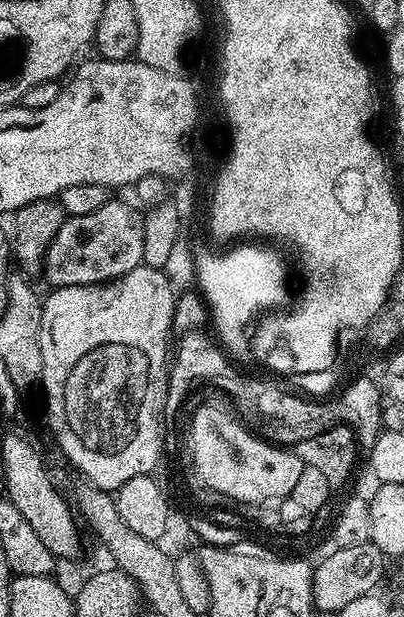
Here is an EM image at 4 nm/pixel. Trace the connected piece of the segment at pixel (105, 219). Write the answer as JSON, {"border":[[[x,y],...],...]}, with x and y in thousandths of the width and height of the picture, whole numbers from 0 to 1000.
{"border":[[[272,323],[225,348],[163,350],[136,387],[111,404],[106,449],[124,455],[131,468],[186,465],[188,462],[248,462],[252,455],[280,455],[314,446],[314,439],[342,436],[354,428],[354,352],[319,332],[290,323]]]}

